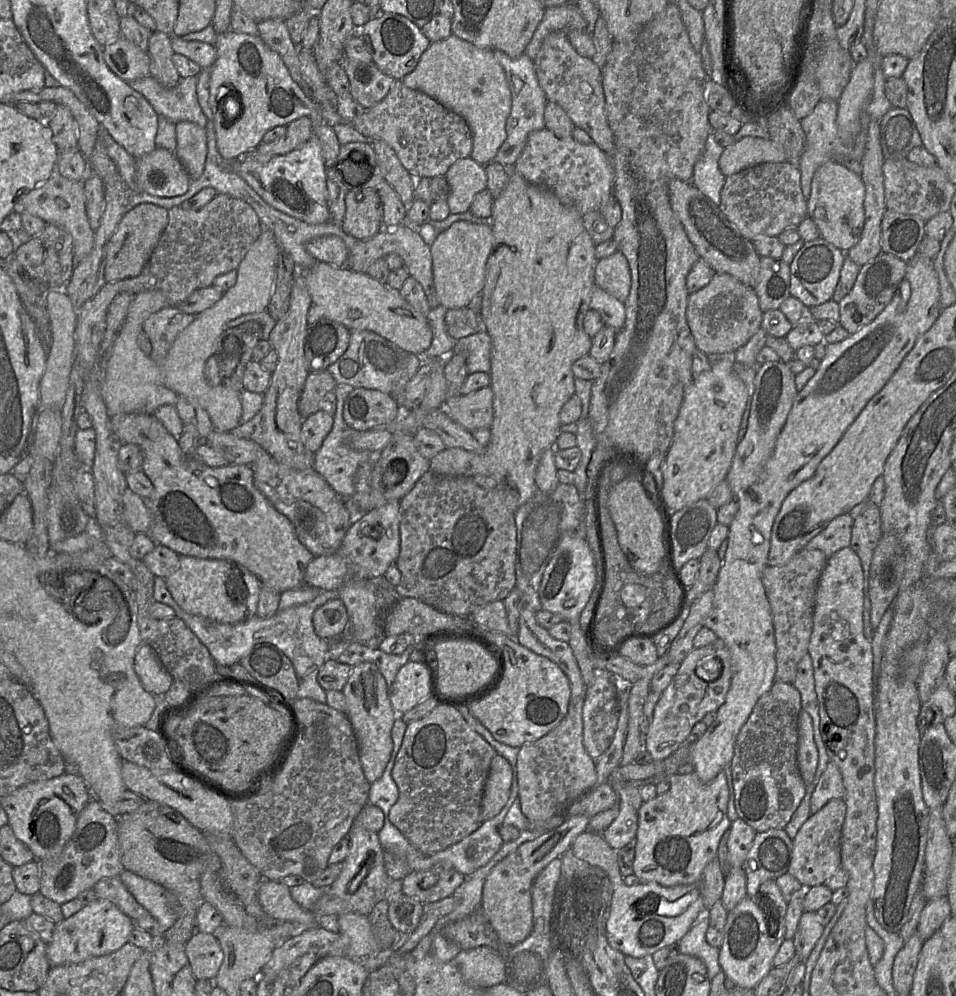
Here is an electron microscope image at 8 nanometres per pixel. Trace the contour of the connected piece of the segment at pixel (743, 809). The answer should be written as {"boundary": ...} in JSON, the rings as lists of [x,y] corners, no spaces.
{"boundary":[[[774,682],[742,726],[731,761],[738,816],[756,832],[784,829],[806,794],[798,767],[800,692],[790,683]]]}

